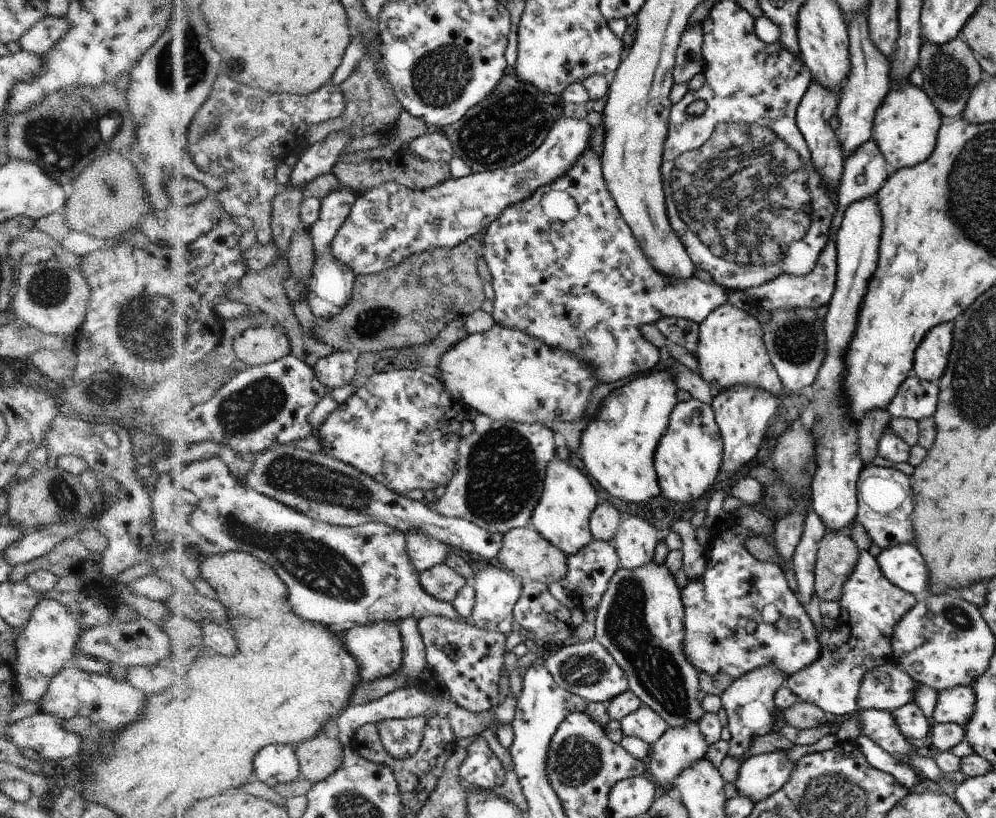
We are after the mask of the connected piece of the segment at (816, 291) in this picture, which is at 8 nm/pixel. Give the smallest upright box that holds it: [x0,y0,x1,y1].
[743,242,837,313]

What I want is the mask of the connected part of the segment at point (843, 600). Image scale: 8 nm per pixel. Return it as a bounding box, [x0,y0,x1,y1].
[785,549,917,716]

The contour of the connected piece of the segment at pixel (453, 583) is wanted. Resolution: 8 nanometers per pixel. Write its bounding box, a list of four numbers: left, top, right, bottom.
[421,563,468,603]

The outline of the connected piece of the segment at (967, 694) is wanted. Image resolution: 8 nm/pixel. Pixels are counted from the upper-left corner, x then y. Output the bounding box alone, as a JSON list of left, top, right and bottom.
[932,686,976,728]

